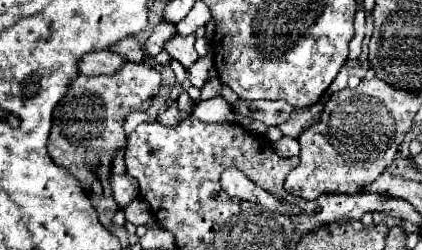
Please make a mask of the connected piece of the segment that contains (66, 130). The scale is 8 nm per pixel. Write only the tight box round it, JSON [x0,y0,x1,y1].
[47,62,161,224]

